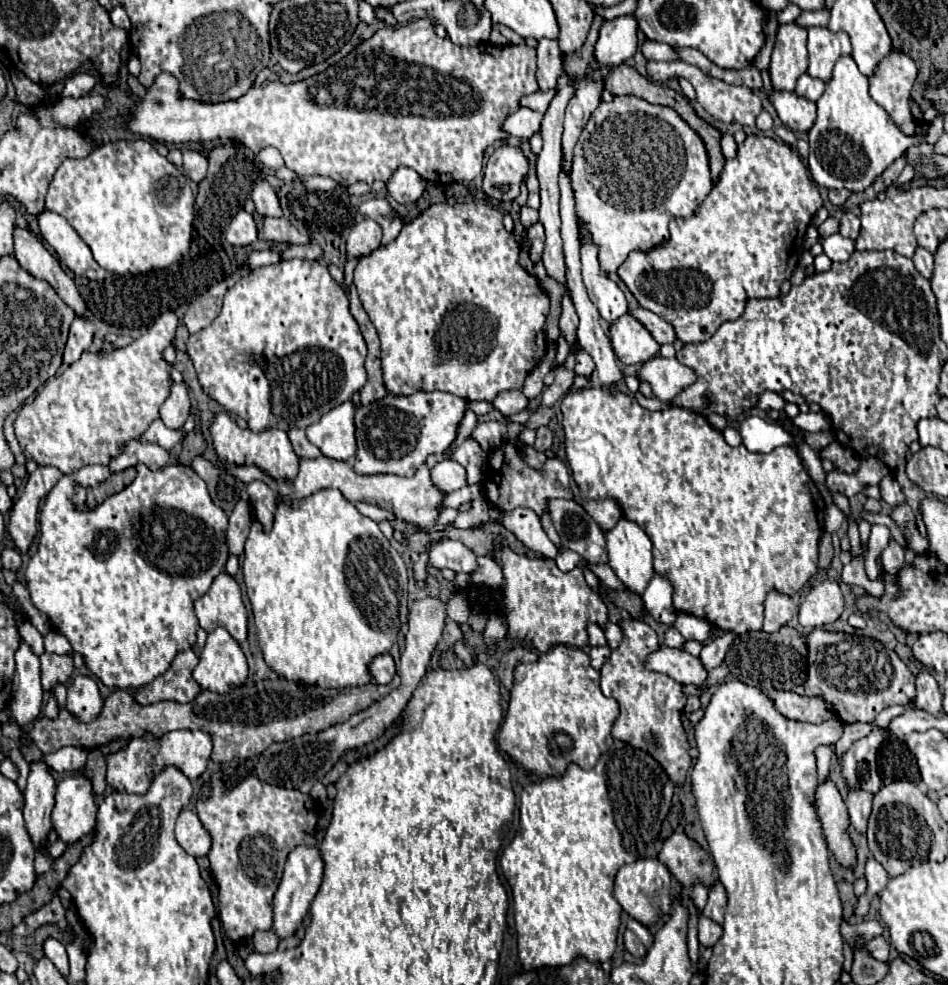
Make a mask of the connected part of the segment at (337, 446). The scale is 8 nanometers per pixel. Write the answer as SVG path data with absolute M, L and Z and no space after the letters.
M348 400L338 408L332 408L326 416L322 416L322 420L306 428L306 436L326 458L354 460L354 404Z

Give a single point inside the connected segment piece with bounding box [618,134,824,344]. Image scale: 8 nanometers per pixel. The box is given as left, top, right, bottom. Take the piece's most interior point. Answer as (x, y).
(747, 237)

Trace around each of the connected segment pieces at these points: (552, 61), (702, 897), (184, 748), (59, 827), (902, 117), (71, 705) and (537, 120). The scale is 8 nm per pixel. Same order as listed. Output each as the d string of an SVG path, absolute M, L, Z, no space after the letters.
M540 40L538 42L538 72L536 80L540 90L554 88L558 82L558 76L562 76L562 60L560 60L560 48L558 40Z
M696 884L692 888L692 902L698 910L702 910L706 906L706 900L708 900L708 888L704 884Z
M174 730L174 732L168 732L166 736L162 736L160 740L154 740L150 734L146 734L144 738L132 738L132 740L128 740L126 750L106 756L106 762L108 762L106 782L110 788L114 788L118 792L144 794L148 790L152 776L170 764L180 768L182 774L188 776L190 780L198 780L206 772L210 752L212 752L210 736L202 730Z
M84 774L66 776L56 788L52 826L64 842L76 842L96 826L96 804L92 782Z
M890 50L890 54L878 62L878 68L870 76L870 96L906 134L914 134L916 130L910 114L910 92L916 76L918 68L914 60L898 50Z
M76 676L68 686L68 712L82 722L94 722L102 712L102 696L98 686L88 676Z
M520 108L512 116L506 118L502 128L516 138L530 138L532 134L536 134L540 130L542 116L544 116L542 112L536 112L530 108Z

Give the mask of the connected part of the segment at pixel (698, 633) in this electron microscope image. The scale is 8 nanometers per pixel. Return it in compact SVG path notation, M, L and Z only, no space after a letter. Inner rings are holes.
M678 612L674 626L686 640L696 640L700 644L706 644L710 640L710 624L694 614Z

